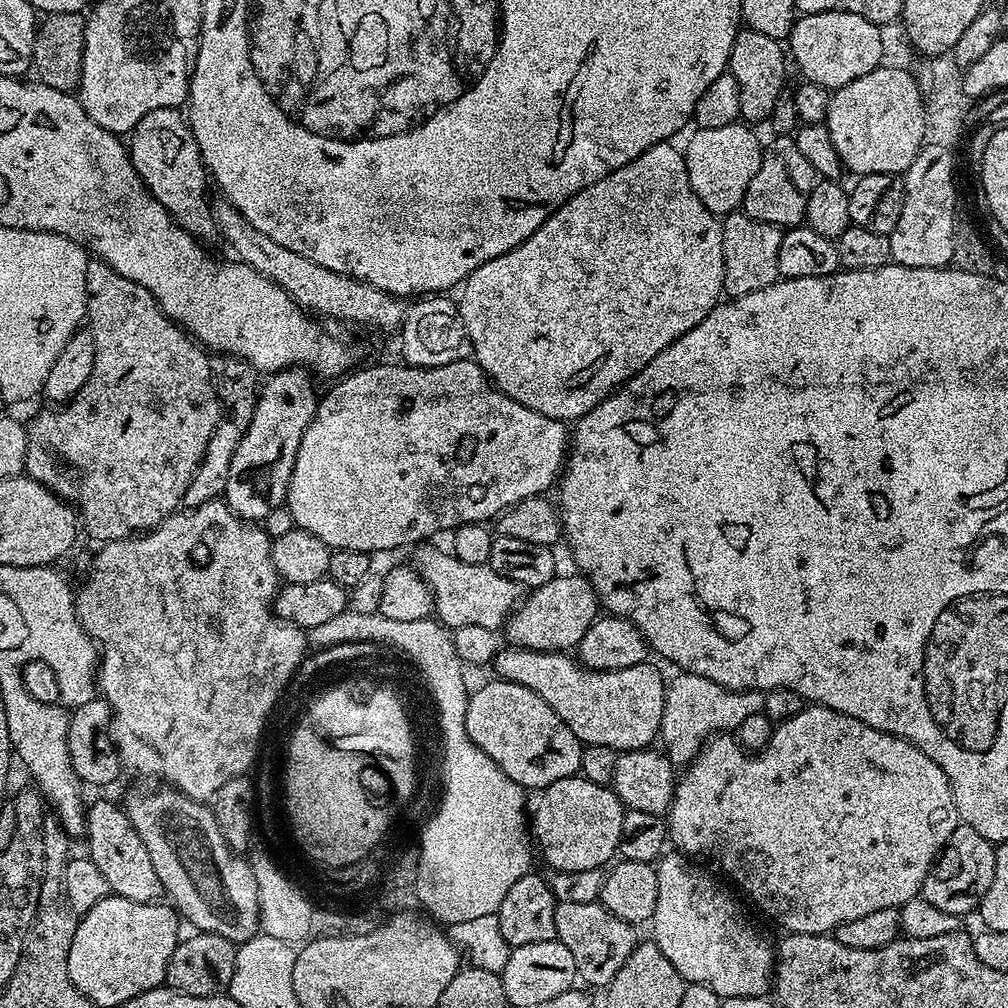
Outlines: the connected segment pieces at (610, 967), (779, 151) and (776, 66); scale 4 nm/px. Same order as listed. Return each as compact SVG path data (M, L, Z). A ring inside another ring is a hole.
M559 902L554 910L554 926L556 927L556 939L570 950L574 957L577 977L588 984L600 984L607 986L622 970L622 962L630 958L630 954L636 948L638 937L637 929L627 924L622 918L610 914L604 905L597 902Z
M791 135L780 136L769 144L767 141L762 166L758 166L758 174L754 174L750 181L742 211L758 222L779 225L787 230L803 221L810 190L814 190L816 183L818 177L814 166L810 166L810 162L806 162L804 155L798 151L795 139Z
M749 27L736 33L727 71L732 73L734 82L738 82L741 121L757 126L775 110L780 91L784 88L784 60L786 64L786 52L781 41L766 38L766 34L758 34L758 30Z

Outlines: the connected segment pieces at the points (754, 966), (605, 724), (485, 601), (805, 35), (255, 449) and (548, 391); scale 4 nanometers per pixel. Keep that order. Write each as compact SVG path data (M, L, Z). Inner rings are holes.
M676 850L665 851L655 865L658 874L658 906L650 921L651 939L656 941L658 950L670 958L670 966L688 984L710 986L714 994L725 996L768 996L774 984L776 958L773 941L768 941L762 933L744 917L740 904L707 872L699 868L687 855Z
M505 647L497 655L494 668L499 675L506 680L513 680L515 684L526 686L542 698L574 730L574 734L580 739L581 745L593 744L594 746L610 746L617 754L649 747L659 737L662 726L662 710L664 709L664 693L666 691L666 676L652 665L645 662L638 666L626 666L622 670L610 670L609 672L594 672L591 668L585 668L583 664L571 655L562 652L535 652L529 648Z
M424 542L415 549L416 573L432 591L432 606L435 619L445 628L455 630L462 626L486 626L503 629L512 611L521 603L522 589L510 578L502 578L488 563L462 562L451 551L435 548L435 543Z
M843 10L819 12L809 16L801 15L792 25L792 33L786 41L790 60L796 63L798 71L809 84L817 84L829 90L835 90L854 82L854 78L862 78L862 74L870 74L882 64L882 34L880 25L862 18L858 14L850 14Z
M284 368L271 373L268 380L259 385L254 418L234 458L230 461L230 478L226 478L223 499L228 509L243 520L263 522L270 510L281 507L288 498L288 479L298 456L298 446L306 426L310 426L316 412L318 391L312 383L313 377L303 368Z
M665 142L650 146L650 150L638 154L638 158L634 158L634 162L626 162L626 166L622 166L618 170L614 170L606 178L602 178L598 182L586 186L586 190L582 190L578 194L571 196L554 215L546 218L546 222L542 222L542 226L538 226L538 230L534 230L534 234L530 234L530 238L526 238L526 242L514 246L514 250L510 250L490 262L478 266L478 270L474 270L465 278L462 287L459 289L459 292L461 292L460 298L458 297L458 307L461 321L464 323L466 334L469 336L469 342L472 344L472 356L476 361L476 365L478 365L478 367L487 374L488 379L495 384L496 389L498 389L499 392L506 393L510 398L514 398L514 402L522 402L522 406L526 406L530 410L538 410L538 414L546 414L546 418L550 418L551 420L575 422L590 410L594 410L594 406L602 403L608 395L616 391L620 385L625 384L634 374L641 372L662 350L666 350L666 346L670 346L678 338L682 338L682 334L686 334L686 330L694 330L694 326L698 326L698 322L702 322L702 318L706 318L706 314L713 312L717 304L721 303L722 293L724 291L721 221L713 212L706 210L706 206L702 206L698 194L694 194L694 186L690 186L690 178L686 170L684 153L679 147L676 149L674 145L675 143Z

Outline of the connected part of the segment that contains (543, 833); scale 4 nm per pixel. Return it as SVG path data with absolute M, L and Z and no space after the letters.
M577 774L554 782L548 788L543 789L539 796L540 801L536 804L536 813L533 816L531 813L530 816L530 828L534 833L535 847L539 855L540 852L544 855L545 862L550 866L549 869L558 872L603 869L617 855L622 838L622 820L626 809L611 787L595 784L585 776Z

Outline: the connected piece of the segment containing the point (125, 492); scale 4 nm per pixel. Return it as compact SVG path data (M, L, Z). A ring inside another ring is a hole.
M92 258L86 266L86 294L88 295L86 324L92 337L96 339L94 370L90 370L90 378L86 386L78 390L73 400L59 406L44 406L48 408L42 409L32 421L27 421L28 441L26 442L24 472L30 479L46 486L55 496L68 501L76 509L83 531L85 528L96 542L107 542L149 532L152 528L159 526L171 512L177 511L184 504L186 486L190 486L190 478L194 478L206 454L206 442L210 442L210 434L214 434L218 426L222 415L222 405L220 396L216 392L209 353L156 305L156 299L150 294L150 290L146 290L146 286L138 286L138 282L130 282L130 278L122 278L122 274L118 274L118 270L111 268L105 260Z

